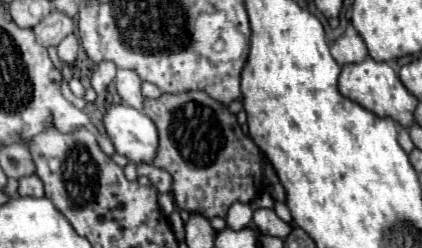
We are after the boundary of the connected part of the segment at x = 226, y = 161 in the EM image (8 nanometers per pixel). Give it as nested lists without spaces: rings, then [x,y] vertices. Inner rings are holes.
[[[178,92],[162,94],[156,100],[144,100],[144,114],[156,124],[160,138],[152,164],[172,176],[172,194],[180,210],[198,212],[206,218],[224,218],[230,204],[248,204],[260,194],[264,154],[244,136],[236,116],[230,114],[224,104],[216,102],[206,92]],[[232,166],[238,170],[234,172],[238,178],[232,174]]]

